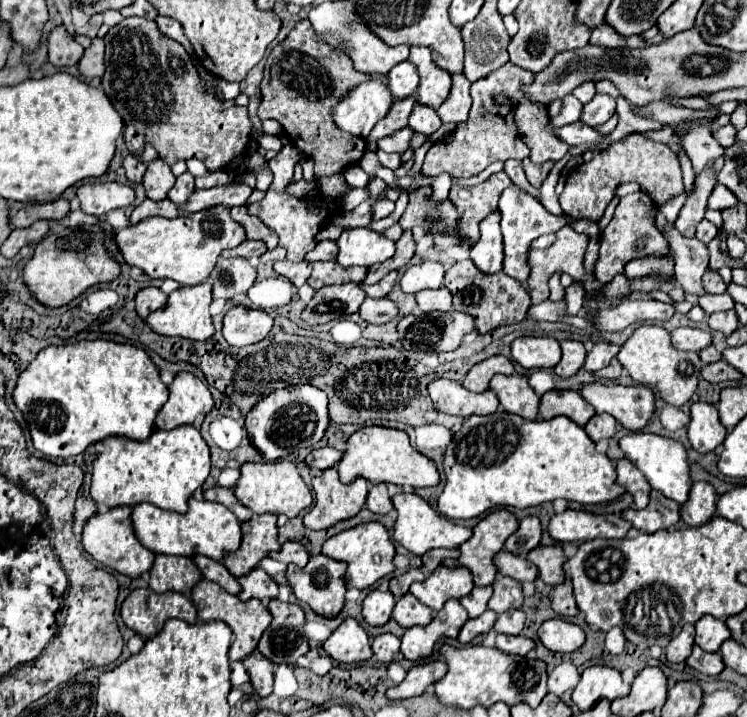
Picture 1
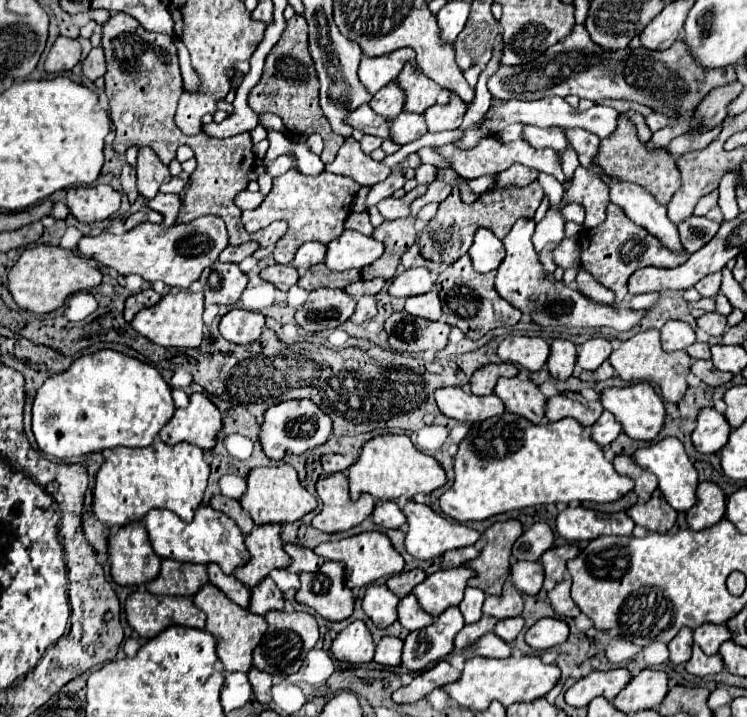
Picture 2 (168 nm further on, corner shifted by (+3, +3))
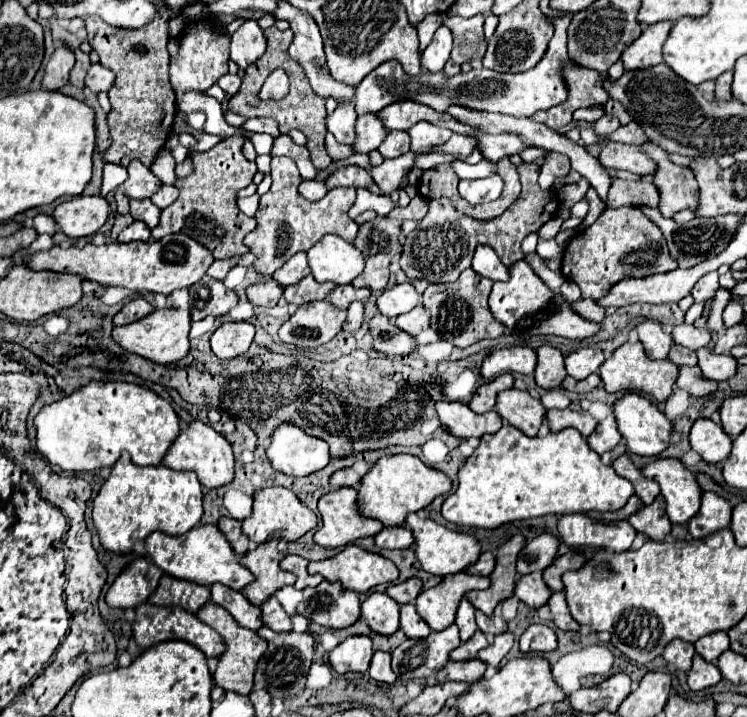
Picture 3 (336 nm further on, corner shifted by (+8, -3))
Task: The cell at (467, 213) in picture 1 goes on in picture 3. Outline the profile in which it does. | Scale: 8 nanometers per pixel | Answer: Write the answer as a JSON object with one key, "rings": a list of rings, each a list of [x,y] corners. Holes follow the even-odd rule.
{"rings":[[[525,163],[519,165],[519,179],[521,179],[521,195],[519,199],[501,215],[495,217],[491,221],[477,221],[473,217],[467,217],[463,213],[457,213],[455,207],[451,205],[449,199],[441,197],[441,199],[433,199],[429,203],[429,213],[419,221],[417,229],[413,229],[405,243],[403,243],[403,251],[401,251],[401,271],[411,279],[425,279],[427,283],[453,283],[457,281],[457,277],[461,275],[461,271],[471,267],[471,257],[477,245],[489,245],[495,249],[495,253],[499,255],[499,259],[503,261],[503,265],[511,267],[513,263],[525,259],[525,253],[521,251],[521,241],[529,235],[541,229],[541,225],[545,225],[549,221],[549,217],[553,219],[559,211],[559,197],[553,189],[543,191],[537,183],[539,177],[539,165],[537,163]]]}

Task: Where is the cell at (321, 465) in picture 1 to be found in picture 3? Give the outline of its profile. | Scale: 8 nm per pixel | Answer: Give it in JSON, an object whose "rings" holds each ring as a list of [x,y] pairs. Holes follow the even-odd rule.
{"rings":[[[339,469],[331,477],[331,487],[341,489],[341,487],[357,487],[361,483],[361,477],[353,469]]]}

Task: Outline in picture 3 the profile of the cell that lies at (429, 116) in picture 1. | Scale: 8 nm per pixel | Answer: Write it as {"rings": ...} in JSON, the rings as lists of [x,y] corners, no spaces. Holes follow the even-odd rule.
{"rings":[[[391,131],[377,149],[383,159],[393,159],[409,151],[409,135],[405,131]]]}

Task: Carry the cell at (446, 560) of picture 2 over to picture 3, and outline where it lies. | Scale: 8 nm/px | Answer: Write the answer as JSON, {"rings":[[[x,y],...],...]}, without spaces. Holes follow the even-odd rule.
{"rings":[[[487,551],[483,553],[475,565],[469,567],[467,573],[475,573],[475,575],[491,575],[493,573],[493,567],[495,567],[495,553]]]}

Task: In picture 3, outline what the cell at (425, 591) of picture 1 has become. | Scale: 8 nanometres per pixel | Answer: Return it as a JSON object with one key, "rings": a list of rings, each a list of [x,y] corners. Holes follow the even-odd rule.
{"rings":[[[469,573],[449,575],[437,587],[423,591],[415,599],[417,613],[433,631],[443,631],[445,627],[455,623],[455,613],[465,593],[471,589],[487,589],[489,583],[489,577]]]}

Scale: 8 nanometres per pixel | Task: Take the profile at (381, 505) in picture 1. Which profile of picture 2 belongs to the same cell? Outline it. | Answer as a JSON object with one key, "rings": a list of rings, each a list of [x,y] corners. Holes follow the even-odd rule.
{"rings":[[[376,501],[372,521],[380,527],[386,527],[386,529],[398,529],[404,525],[406,517],[394,501]]]}

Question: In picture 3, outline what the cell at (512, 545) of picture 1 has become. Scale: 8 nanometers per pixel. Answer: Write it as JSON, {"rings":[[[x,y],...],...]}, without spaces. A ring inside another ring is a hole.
{"rings":[[[549,533],[535,537],[531,543],[527,543],[527,547],[521,551],[517,559],[519,575],[529,575],[533,571],[547,569],[557,557],[557,547],[559,547],[559,539]]]}

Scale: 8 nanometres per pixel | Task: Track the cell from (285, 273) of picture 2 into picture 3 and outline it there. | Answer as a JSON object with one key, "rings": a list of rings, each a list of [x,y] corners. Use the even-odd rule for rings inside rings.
{"rings":[[[273,279],[247,287],[247,299],[253,305],[265,305],[265,307],[277,305],[281,295],[283,295],[283,287],[279,287],[277,281],[273,281]]]}

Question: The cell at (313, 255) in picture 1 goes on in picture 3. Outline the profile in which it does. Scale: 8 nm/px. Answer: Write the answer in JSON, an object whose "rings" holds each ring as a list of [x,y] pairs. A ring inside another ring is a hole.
{"rings":[[[297,253],[293,255],[281,269],[277,269],[271,277],[281,285],[281,287],[289,287],[299,283],[303,277],[309,275],[309,265],[307,265],[307,255],[305,253]]]}

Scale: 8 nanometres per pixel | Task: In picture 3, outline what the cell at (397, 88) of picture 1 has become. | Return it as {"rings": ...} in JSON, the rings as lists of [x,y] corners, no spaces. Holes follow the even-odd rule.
{"rings":[[[371,113],[361,115],[357,119],[355,131],[357,131],[357,139],[351,145],[355,153],[371,153],[373,149],[377,149],[381,145],[381,141],[387,135],[383,123],[377,119],[377,115],[371,115]]]}

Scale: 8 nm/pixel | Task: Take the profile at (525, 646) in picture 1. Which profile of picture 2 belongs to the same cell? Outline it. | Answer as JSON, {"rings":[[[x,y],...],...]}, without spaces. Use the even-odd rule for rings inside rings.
{"rings":[[[486,633],[474,645],[464,649],[464,655],[466,655],[466,659],[470,659],[474,655],[482,655],[482,657],[510,657],[512,649],[510,649],[510,643],[502,641],[496,633]]]}

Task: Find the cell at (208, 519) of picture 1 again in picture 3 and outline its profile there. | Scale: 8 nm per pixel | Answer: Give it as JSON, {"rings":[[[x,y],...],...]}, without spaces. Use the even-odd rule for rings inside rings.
{"rings":[[[197,525],[181,537],[153,533],[149,535],[149,539],[145,539],[145,547],[149,551],[151,561],[163,573],[175,579],[191,581],[205,587],[211,587],[213,583],[221,583],[235,591],[243,591],[249,583],[253,583],[253,575],[239,563],[239,555],[233,551],[229,541],[221,537],[221,531],[217,529],[217,525]]]}

